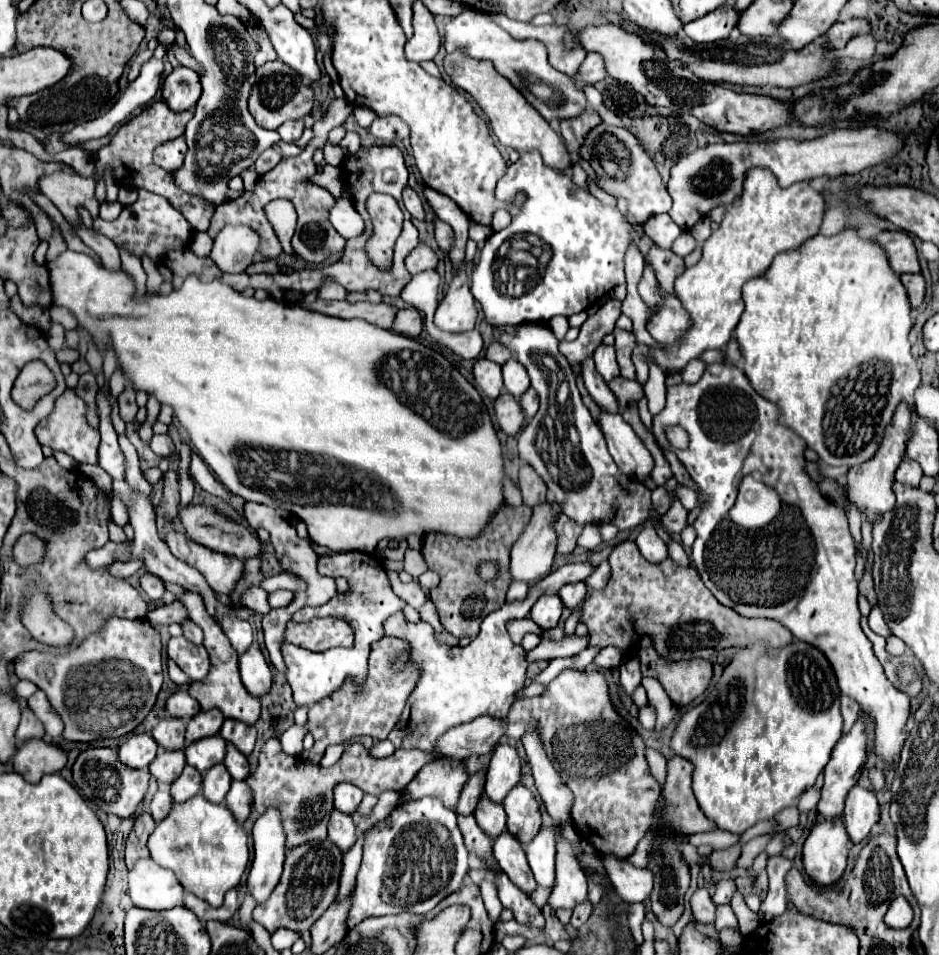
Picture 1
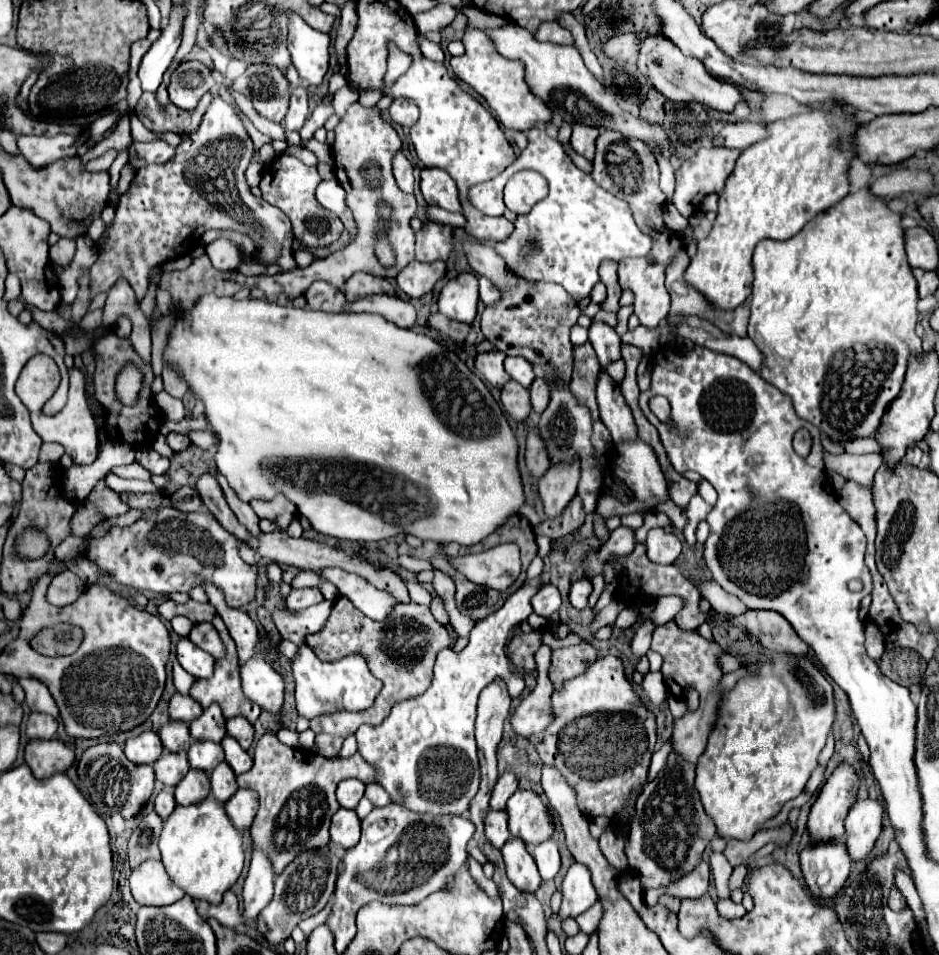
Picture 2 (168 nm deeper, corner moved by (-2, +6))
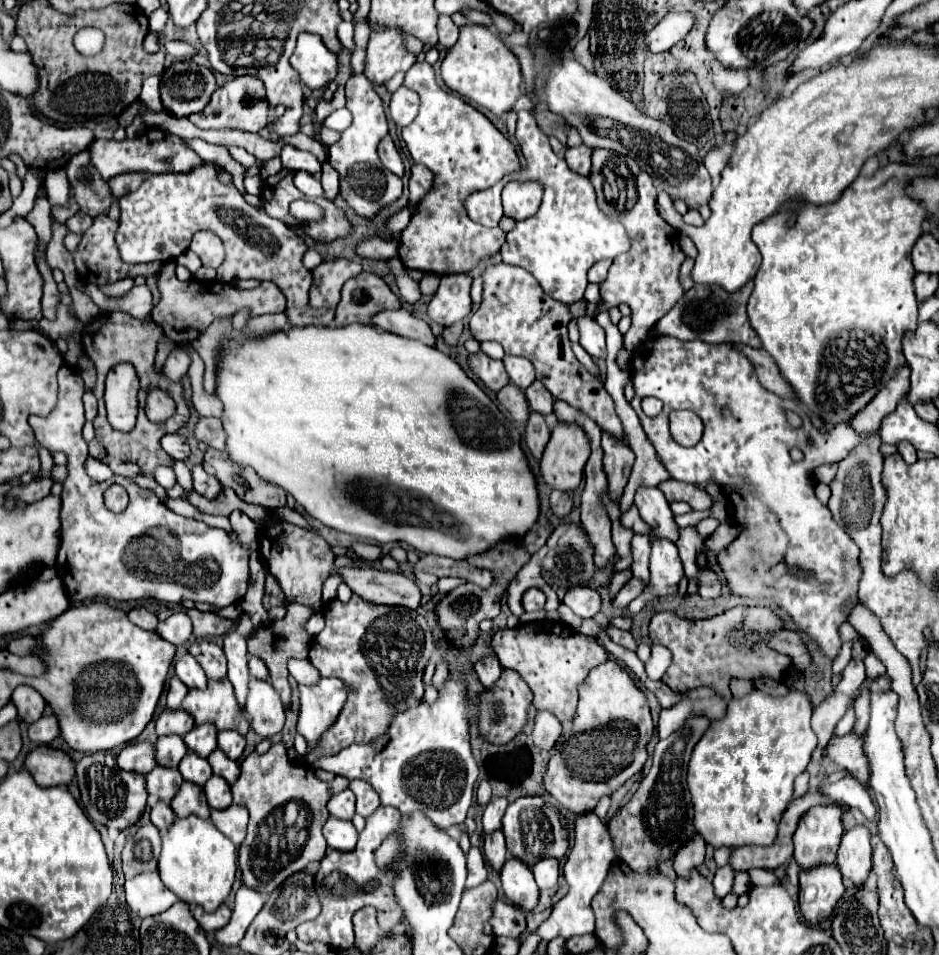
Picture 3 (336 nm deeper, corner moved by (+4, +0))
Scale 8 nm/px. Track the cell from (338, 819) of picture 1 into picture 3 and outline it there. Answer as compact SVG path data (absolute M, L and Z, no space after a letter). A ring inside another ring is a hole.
M329 817L323 835L327 839L327 845L337 851L351 851L357 843L357 829L351 821L341 821L337 817Z

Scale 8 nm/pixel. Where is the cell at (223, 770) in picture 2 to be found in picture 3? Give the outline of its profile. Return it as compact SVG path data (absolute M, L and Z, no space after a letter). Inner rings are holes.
M213 775L205 783L205 795L207 795L207 801L209 801L211 809L227 809L233 801L229 783L223 777L217 777L217 775Z

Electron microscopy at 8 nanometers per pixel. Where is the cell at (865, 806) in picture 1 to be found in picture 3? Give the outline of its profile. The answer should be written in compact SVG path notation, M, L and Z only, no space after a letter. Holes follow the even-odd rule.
M855 825L843 835L837 851L837 867L853 885L865 883L871 871L871 831L865 825Z

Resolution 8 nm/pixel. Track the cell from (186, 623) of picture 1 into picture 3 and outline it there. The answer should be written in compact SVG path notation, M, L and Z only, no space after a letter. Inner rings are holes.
M209 639L193 641L187 651L201 663L209 679L221 679L227 675L227 659L225 659L223 649L217 643Z

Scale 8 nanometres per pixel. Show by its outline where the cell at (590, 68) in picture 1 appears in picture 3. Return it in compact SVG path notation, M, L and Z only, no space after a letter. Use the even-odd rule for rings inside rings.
M667 13L651 31L645 33L643 49L661 53L671 49L691 29L693 17L689 13Z

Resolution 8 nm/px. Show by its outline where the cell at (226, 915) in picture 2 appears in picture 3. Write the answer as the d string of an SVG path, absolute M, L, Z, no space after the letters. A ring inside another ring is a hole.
M221 905L215 913L205 913L201 907L195 907L193 909L193 917L205 929L205 933L215 933L215 931L223 929L225 923L229 923L231 909L227 905Z

